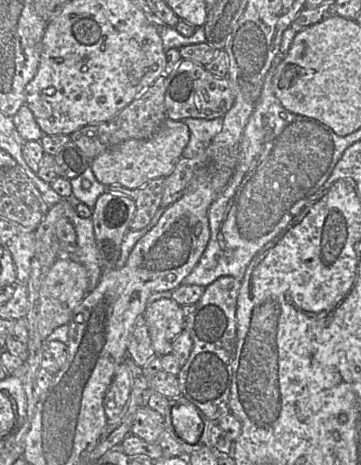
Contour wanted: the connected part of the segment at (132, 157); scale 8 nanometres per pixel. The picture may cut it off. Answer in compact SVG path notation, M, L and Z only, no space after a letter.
M168 119L150 138L127 140L101 153L91 161L90 169L97 181L103 185L121 185L128 189L137 189L153 179L165 178L171 174L189 139L189 128L182 120Z

